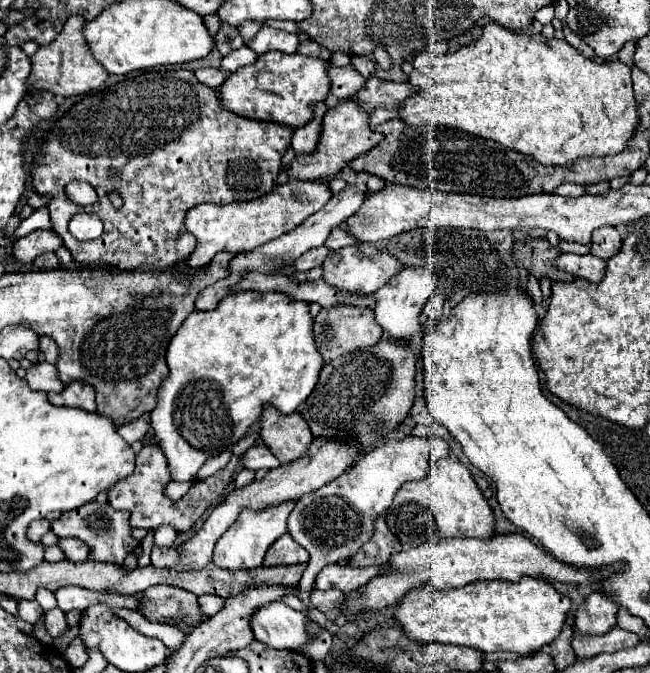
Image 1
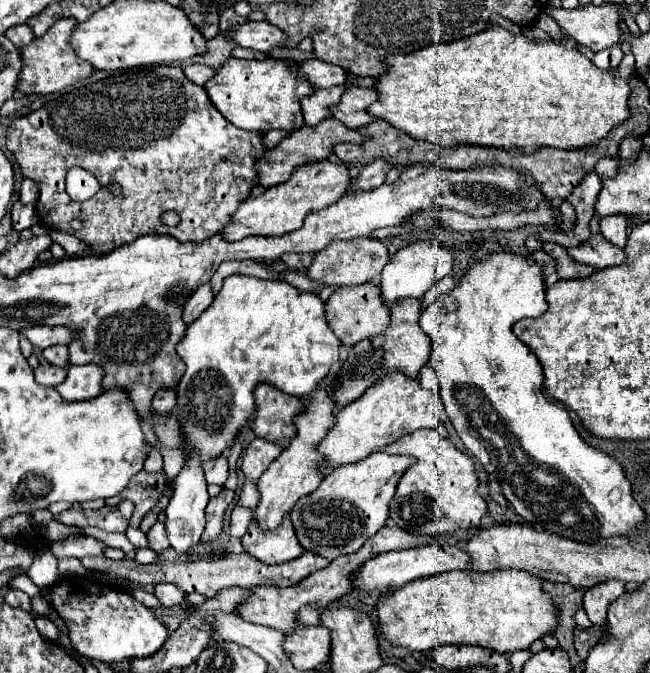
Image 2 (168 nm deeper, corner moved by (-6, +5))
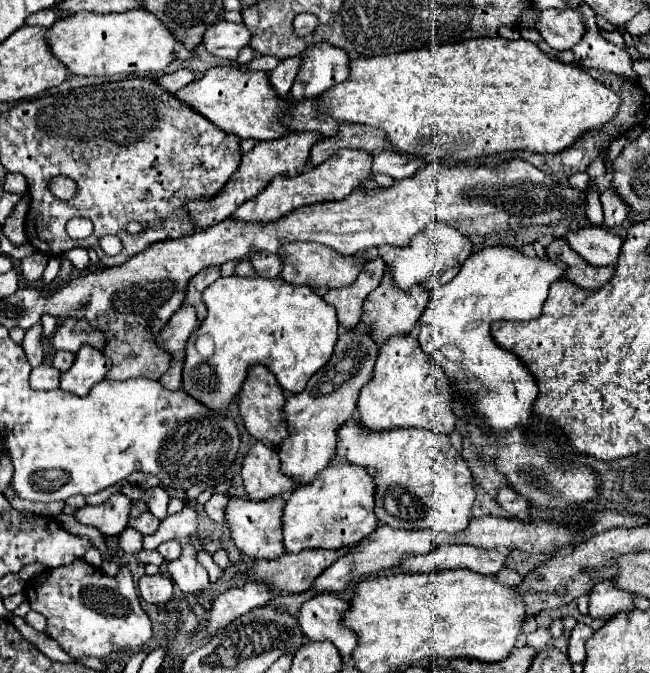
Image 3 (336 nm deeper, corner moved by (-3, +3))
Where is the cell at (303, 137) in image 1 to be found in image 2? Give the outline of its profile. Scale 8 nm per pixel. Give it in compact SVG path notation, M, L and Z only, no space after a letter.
M336 86L332 90L314 90L314 94L302 98L302 112L304 112L304 122L306 126L316 126L324 118L332 116L332 106L340 102L342 92L346 86Z

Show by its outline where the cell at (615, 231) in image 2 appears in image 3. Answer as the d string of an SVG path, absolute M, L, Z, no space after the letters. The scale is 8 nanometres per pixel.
M613 188L601 192L599 200L601 200L601 206L603 206L605 226L607 226L607 228L619 226L619 224L625 220L625 216L627 216L627 210L629 210L627 204L619 198L619 194L617 194Z

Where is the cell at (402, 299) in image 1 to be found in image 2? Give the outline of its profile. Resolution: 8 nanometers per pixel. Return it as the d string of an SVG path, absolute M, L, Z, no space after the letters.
M434 240L414 242L406 248L400 248L390 262L384 266L382 280L380 280L380 298L386 306L406 300L406 298L424 298L426 292L452 270L452 254Z

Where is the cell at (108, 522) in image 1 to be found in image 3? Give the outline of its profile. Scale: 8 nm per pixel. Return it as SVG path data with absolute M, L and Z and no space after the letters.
M113 494L99 506L85 506L77 510L75 518L87 526L99 528L105 536L119 536L129 522L131 500L125 494Z

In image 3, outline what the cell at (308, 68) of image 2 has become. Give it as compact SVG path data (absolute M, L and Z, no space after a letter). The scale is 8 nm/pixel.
M295 56L295 58L281 60L279 66L269 72L269 82L271 82L273 90L277 92L277 96L283 98L291 92L291 86L293 86L293 80L295 80L299 66L301 66L301 58Z

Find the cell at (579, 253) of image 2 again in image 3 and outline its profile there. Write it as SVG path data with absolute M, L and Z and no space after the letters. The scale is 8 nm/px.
M585 226L579 232L569 232L569 246L591 266L617 264L623 240L615 230L603 226Z

